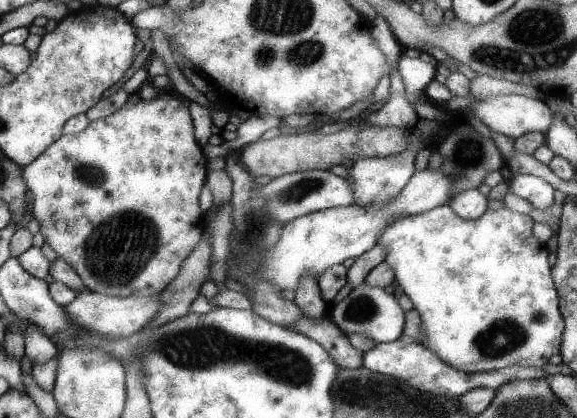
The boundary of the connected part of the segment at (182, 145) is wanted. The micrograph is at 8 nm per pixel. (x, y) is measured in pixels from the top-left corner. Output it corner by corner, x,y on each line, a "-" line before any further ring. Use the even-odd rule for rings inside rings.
163,92
154,99
145,101
141,99
141,101
137,104
131,104
131,102
125,104
119,111
113,113
109,117
92,121
89,124
87,129
80,131
76,134
63,134
59,137
58,140
55,140
53,144
50,145
49,148
46,149
45,152
42,153
34,162
31,162
29,165
26,165
25,168
22,169
22,177
26,182
26,186
28,191
34,197
33,209
32,209
32,217
38,221
40,225
40,231
44,237
44,243
47,243
53,248
53,251
57,253
58,256
61,256
67,263
70,263
73,266
73,269
79,274
79,277
83,280
84,286
89,292
97,292
103,295
108,296
152,296
155,294
161,294
162,291
178,276
178,273
182,269
182,265
185,261
187,261
188,257
190,257
191,253
195,248
198,247
199,243
202,241
201,235
203,235
203,213
201,213
199,196
203,186
206,184
208,179
207,173
207,161
205,161
205,154
201,151
201,147
199,147
199,142
195,139
195,135
193,135
193,121
191,121
191,114
188,108
189,101
184,97
180,96
176,92

